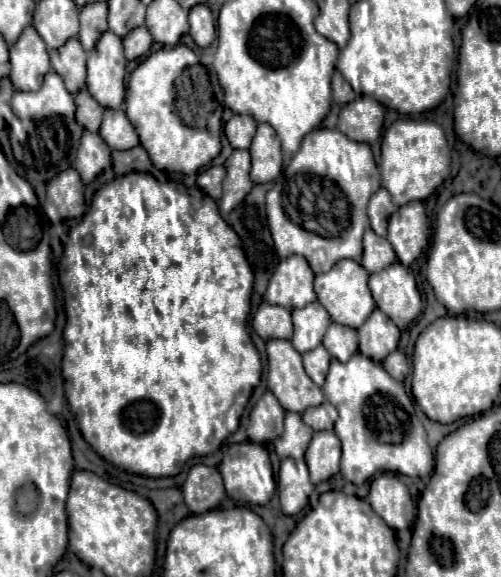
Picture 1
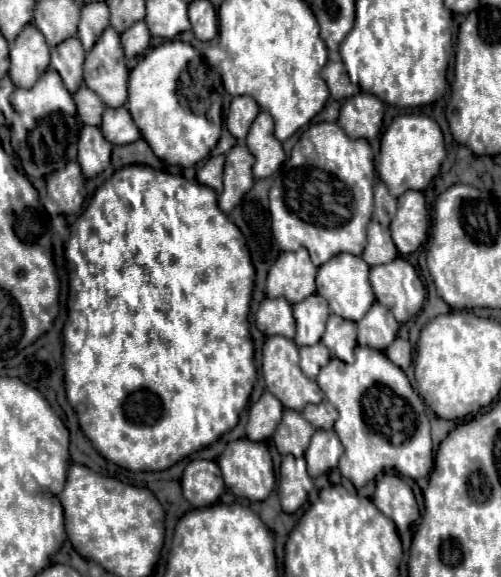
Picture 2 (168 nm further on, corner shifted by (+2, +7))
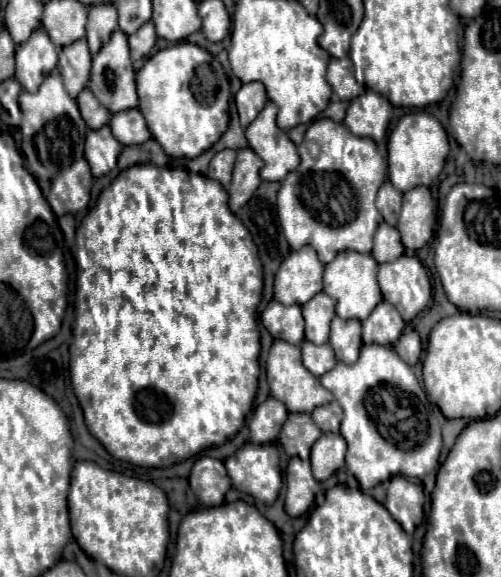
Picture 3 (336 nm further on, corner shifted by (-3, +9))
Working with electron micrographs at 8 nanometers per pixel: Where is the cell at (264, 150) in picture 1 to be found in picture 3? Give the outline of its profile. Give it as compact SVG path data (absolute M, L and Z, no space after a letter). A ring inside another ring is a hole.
M267 101L265 109L245 129L249 147L265 163L261 169L263 181L283 181L283 177L299 165L297 147L287 137L287 131L277 127L275 115L277 115L275 103Z

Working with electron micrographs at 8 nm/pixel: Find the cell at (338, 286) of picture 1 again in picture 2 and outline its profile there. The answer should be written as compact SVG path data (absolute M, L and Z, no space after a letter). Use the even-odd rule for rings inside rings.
M350 253L334 255L328 263L318 267L318 275L316 275L318 291L316 293L326 297L330 311L334 315L344 317L348 321L360 321L366 315L366 311L370 309L370 305L374 303L374 293L372 293L372 285L368 281L368 273L370 273L370 265L366 265L366 261L362 261L362 257L356 257Z

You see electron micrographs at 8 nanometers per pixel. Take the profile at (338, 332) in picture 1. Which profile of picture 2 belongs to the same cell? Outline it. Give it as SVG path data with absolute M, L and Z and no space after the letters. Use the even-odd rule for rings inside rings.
M330 315L326 323L326 333L322 343L330 349L334 357L340 361L354 361L354 347L356 347L356 323L346 321L338 315Z

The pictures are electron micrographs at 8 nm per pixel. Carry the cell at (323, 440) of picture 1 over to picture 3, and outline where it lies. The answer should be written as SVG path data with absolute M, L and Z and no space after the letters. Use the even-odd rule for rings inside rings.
M323 433L311 449L311 469L317 481L329 479L343 467L345 439L339 433Z

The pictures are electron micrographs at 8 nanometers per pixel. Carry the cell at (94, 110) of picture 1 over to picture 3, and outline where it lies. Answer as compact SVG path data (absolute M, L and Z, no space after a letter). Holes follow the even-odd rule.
M85 87L79 97L77 97L77 105L79 105L79 111L85 119L85 123L91 127L91 129L99 129L103 125L107 125L111 113L107 111L107 107L103 107L95 95L91 95L91 91Z

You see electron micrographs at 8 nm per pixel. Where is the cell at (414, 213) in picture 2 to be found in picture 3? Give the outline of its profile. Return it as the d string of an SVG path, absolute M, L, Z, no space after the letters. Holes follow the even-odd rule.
M415 187L403 193L403 211L399 215L397 229L407 249L415 251L425 247L433 237L435 227L435 203L427 187Z

